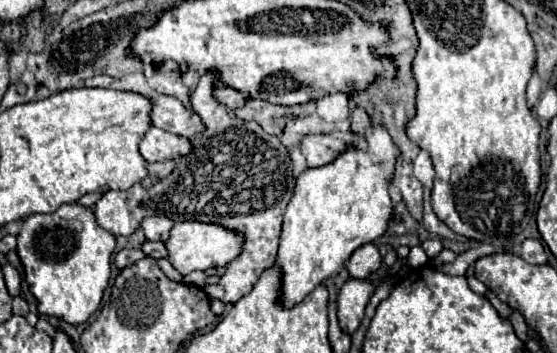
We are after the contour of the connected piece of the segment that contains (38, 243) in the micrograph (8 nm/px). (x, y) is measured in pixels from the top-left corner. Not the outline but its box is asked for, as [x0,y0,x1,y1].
[16,204,116,326]

